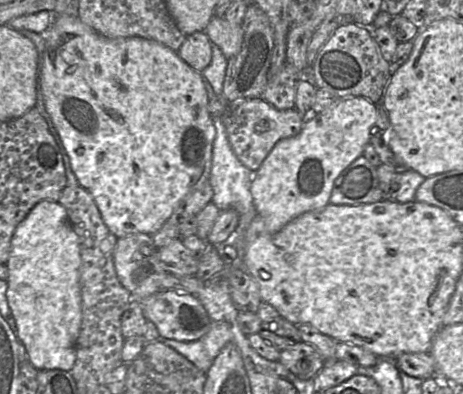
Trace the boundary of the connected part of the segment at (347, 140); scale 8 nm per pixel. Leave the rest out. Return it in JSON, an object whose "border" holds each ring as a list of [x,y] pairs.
{"border":[[[346,97],[336,99],[333,104],[319,113],[310,113],[303,121],[303,127],[299,134],[279,140],[270,153],[263,160],[260,167],[252,175],[251,195],[253,198],[253,205],[258,215],[260,215],[265,223],[265,227],[269,233],[277,233],[288,222],[295,217],[309,211],[318,210],[329,203],[330,195],[333,189],[336,178],[344,171],[355,159],[362,156],[366,144],[369,143],[371,128],[376,123],[378,118],[378,106],[364,97]]]}

